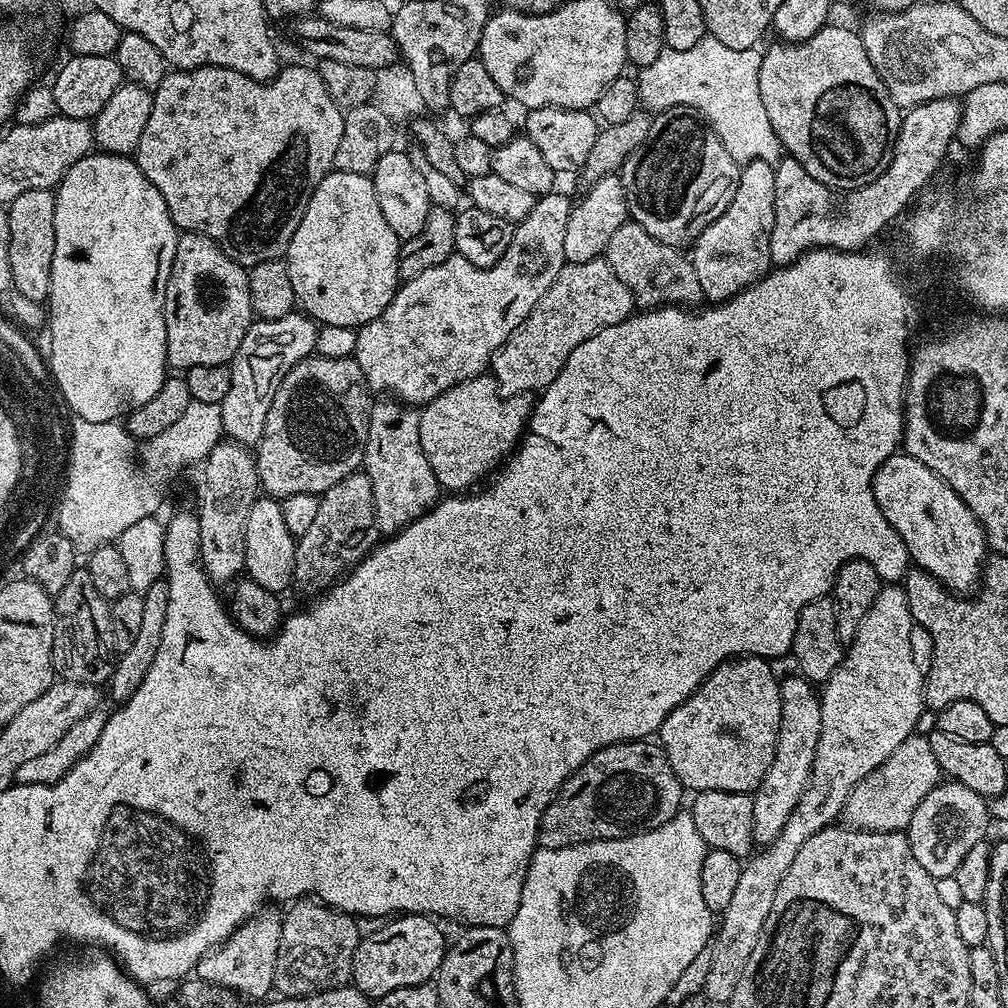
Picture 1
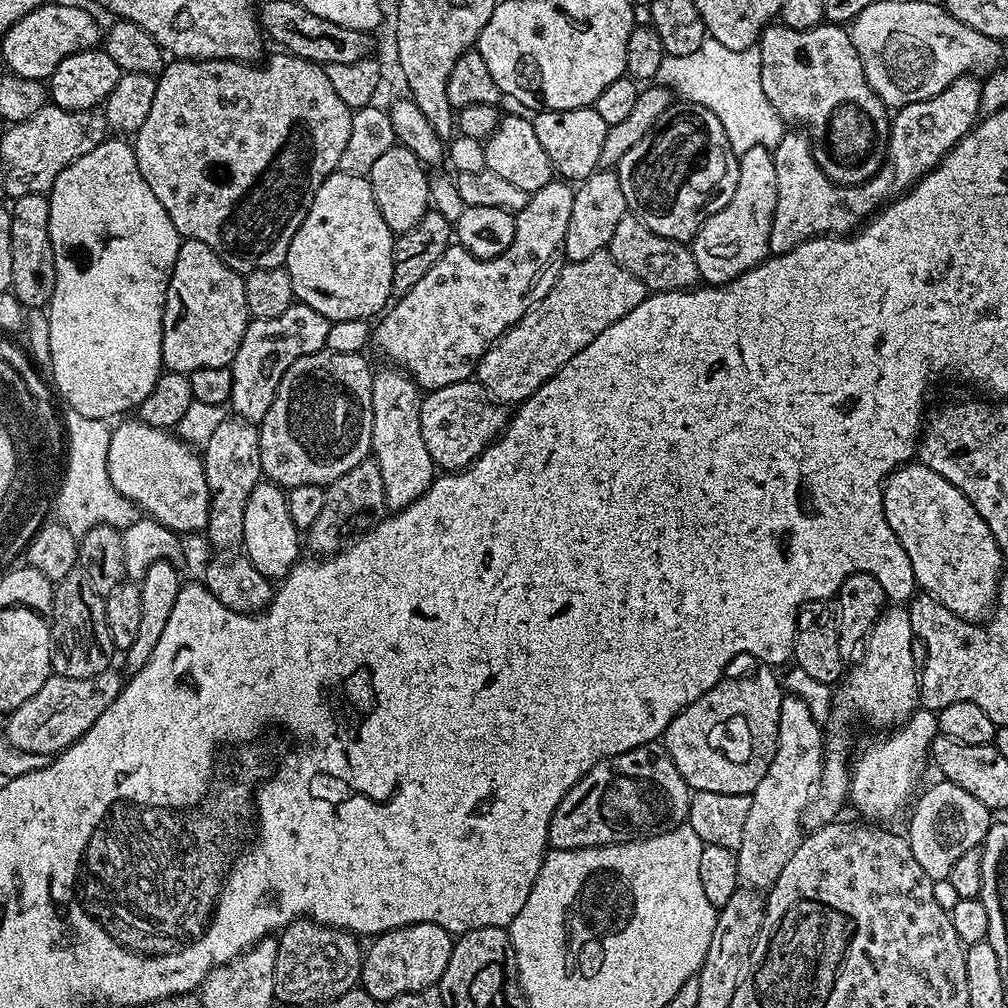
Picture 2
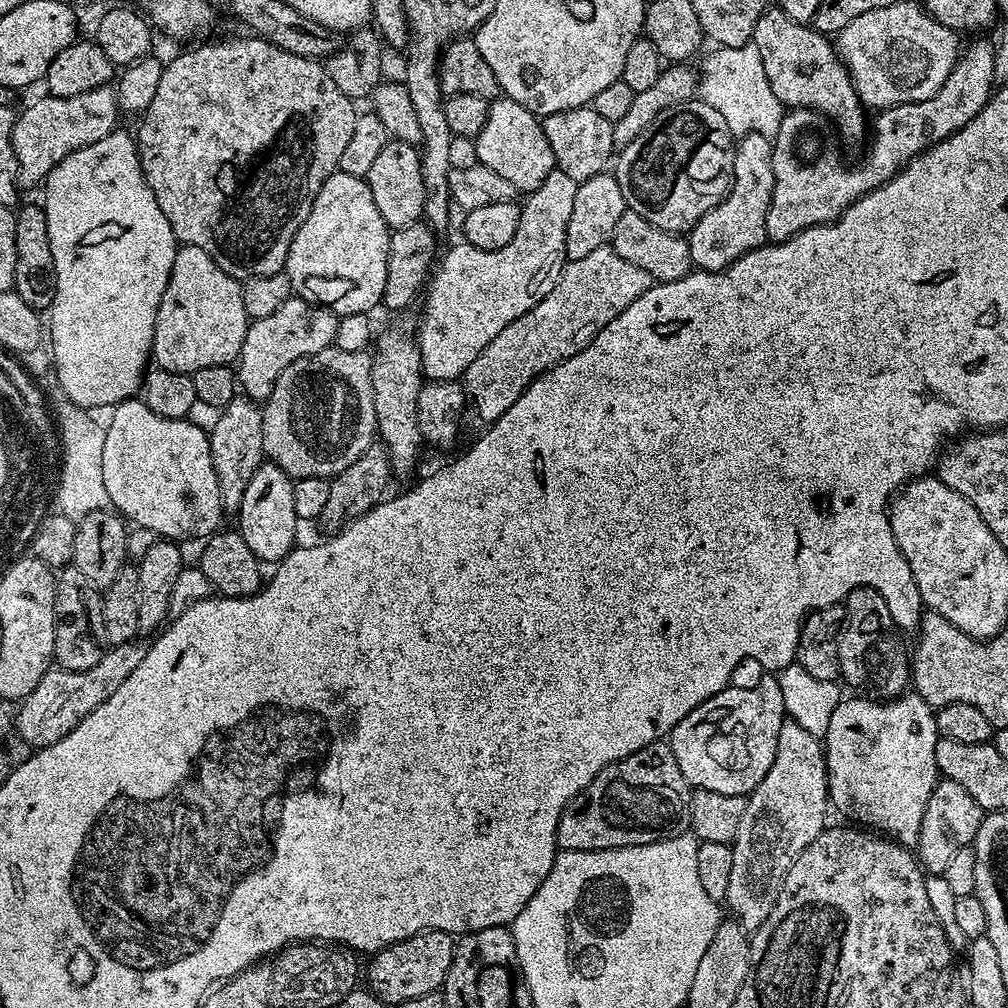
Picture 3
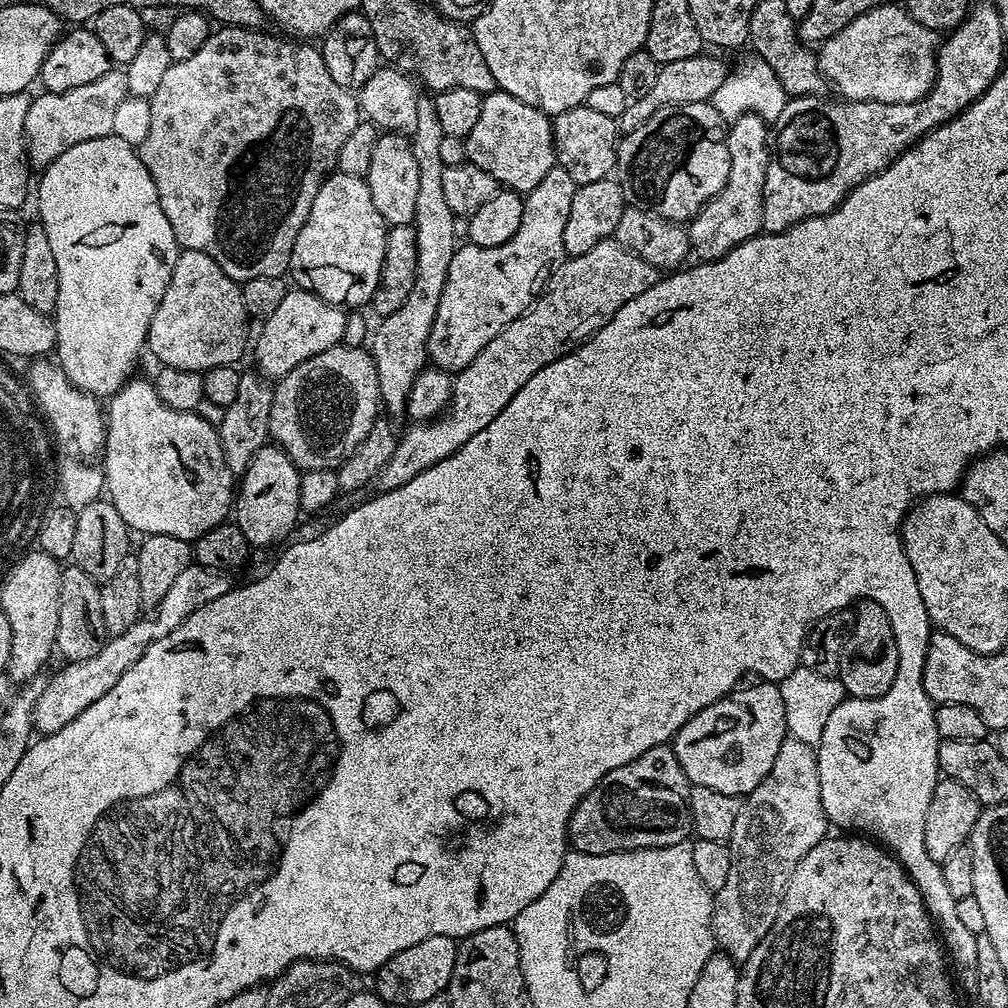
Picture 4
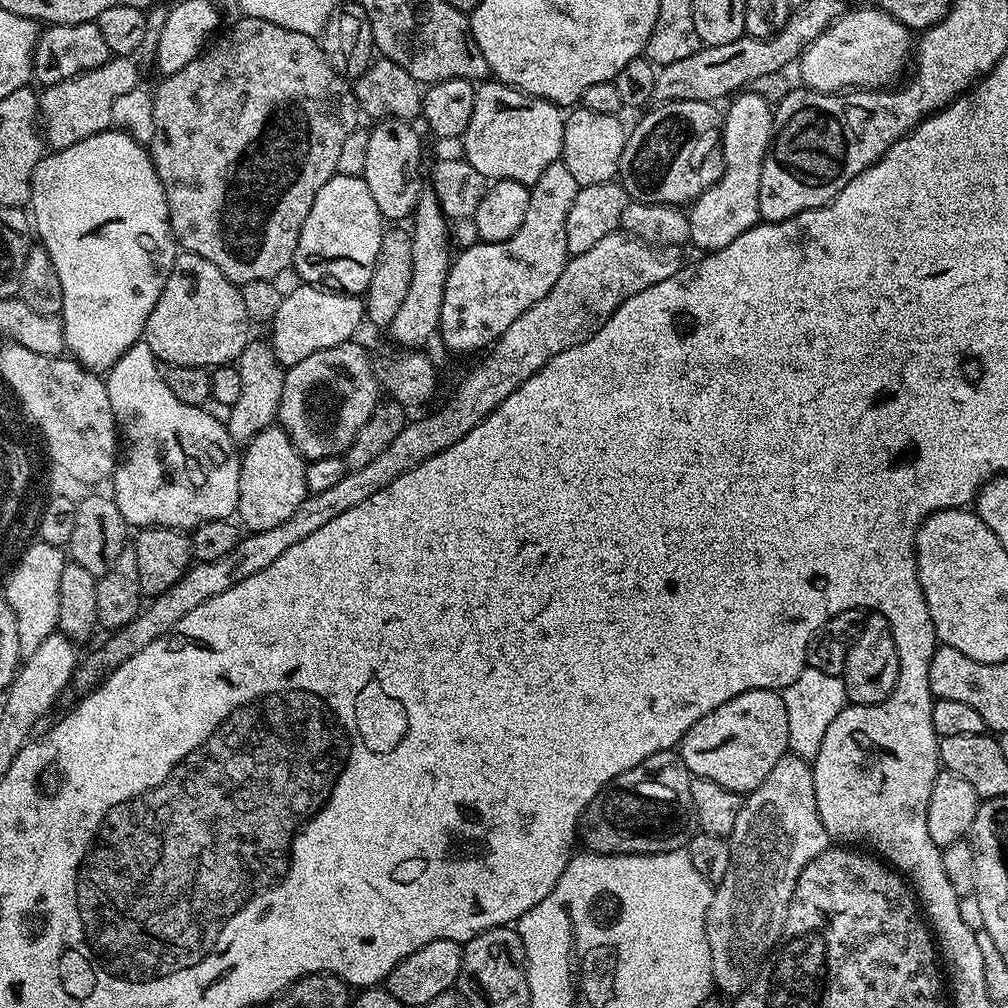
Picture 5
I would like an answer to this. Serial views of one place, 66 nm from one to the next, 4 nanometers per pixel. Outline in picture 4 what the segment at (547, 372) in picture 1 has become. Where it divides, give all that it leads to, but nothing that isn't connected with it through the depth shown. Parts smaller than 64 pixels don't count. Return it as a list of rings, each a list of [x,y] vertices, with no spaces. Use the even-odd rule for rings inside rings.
[[[614,238],[598,242],[598,246],[594,246],[594,250],[586,250],[586,254],[565,259],[553,272],[537,300],[521,316],[514,318],[514,322],[510,322],[502,334],[495,336],[490,346],[486,346],[486,350],[474,358],[474,362],[455,373],[452,399],[448,401],[448,407],[436,419],[409,423],[409,428],[399,433],[394,454],[390,454],[390,462],[386,462],[386,466],[382,466],[376,475],[375,491],[381,493],[398,490],[406,486],[410,478],[418,478],[422,470],[430,470],[430,466],[442,462],[442,458],[450,458],[454,450],[462,450],[462,446],[466,446],[474,434],[486,430],[486,426],[490,426],[490,422],[494,422],[494,418],[506,410],[510,398],[514,398],[514,394],[518,394],[518,390],[522,390],[522,386],[526,386],[526,382],[530,382],[530,378],[534,378],[542,366],[550,366],[550,362],[562,358],[589,340],[603,324],[614,318],[614,314],[618,314],[618,310],[622,310],[622,306],[626,306],[626,302],[630,302],[630,298],[646,294],[646,290],[650,290],[650,286],[654,286],[660,279],[661,269],[650,266],[650,262],[638,258],[638,254],[626,250]]]

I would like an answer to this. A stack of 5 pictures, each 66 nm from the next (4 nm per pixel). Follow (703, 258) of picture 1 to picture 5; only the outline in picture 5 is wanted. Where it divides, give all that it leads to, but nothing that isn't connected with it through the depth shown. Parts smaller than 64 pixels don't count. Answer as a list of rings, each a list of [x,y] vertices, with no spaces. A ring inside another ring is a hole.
[[[744,90],[733,95],[727,104],[728,109],[725,107],[722,112],[720,129],[720,149],[724,155],[724,169],[718,182],[714,182],[714,186],[710,186],[699,198],[693,200],[686,212],[691,243],[693,245],[696,243],[698,247],[704,248],[700,250],[705,253],[717,252],[730,246],[730,242],[734,242],[734,238],[746,234],[746,230],[761,223],[758,210],[758,185],[762,183],[762,162],[766,158],[768,147],[772,145],[774,108],[764,96],[759,96],[755,90]]]

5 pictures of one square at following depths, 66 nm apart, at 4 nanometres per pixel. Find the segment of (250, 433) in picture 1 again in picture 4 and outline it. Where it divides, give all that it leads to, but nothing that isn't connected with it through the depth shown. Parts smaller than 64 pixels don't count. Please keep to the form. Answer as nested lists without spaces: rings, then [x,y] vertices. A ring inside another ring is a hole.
[[[290,290],[278,310],[270,314],[259,325],[260,333],[255,333],[256,364],[259,375],[265,378],[285,376],[294,366],[306,362],[306,358],[314,358],[314,354],[322,354],[322,350],[330,350],[341,343],[346,330],[348,316],[339,304],[326,302],[321,296],[303,290]]]

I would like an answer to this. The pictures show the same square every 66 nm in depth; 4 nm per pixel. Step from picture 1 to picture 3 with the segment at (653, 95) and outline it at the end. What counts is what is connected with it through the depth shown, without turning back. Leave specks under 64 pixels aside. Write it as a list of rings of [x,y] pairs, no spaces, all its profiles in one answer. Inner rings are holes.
[[[752,43],[743,44],[737,48],[717,47],[704,60],[704,65],[698,68],[698,96],[705,100],[722,118],[726,118],[726,126],[731,130],[733,137],[739,138],[750,132],[757,132],[763,136],[775,137],[778,126],[785,114],[785,107],[774,98],[774,90],[770,90],[770,82],[766,78],[766,66],[762,66],[762,54]]]

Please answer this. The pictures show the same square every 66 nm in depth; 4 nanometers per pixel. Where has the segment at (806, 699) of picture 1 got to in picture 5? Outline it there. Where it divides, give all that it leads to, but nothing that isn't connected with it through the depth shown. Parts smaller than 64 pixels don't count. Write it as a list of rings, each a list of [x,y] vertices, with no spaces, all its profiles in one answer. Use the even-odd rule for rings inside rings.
[[[791,754],[778,758],[774,770],[766,774],[754,791],[747,793],[738,822],[734,822],[734,830],[727,842],[730,846],[730,870],[726,870],[726,878],[715,885],[712,893],[706,914],[706,942],[710,946],[713,985],[717,989],[720,987],[728,998],[735,998],[752,983],[760,965],[780,940],[786,910],[802,870],[806,870],[806,866],[830,846],[826,828],[818,818],[812,764]]]

